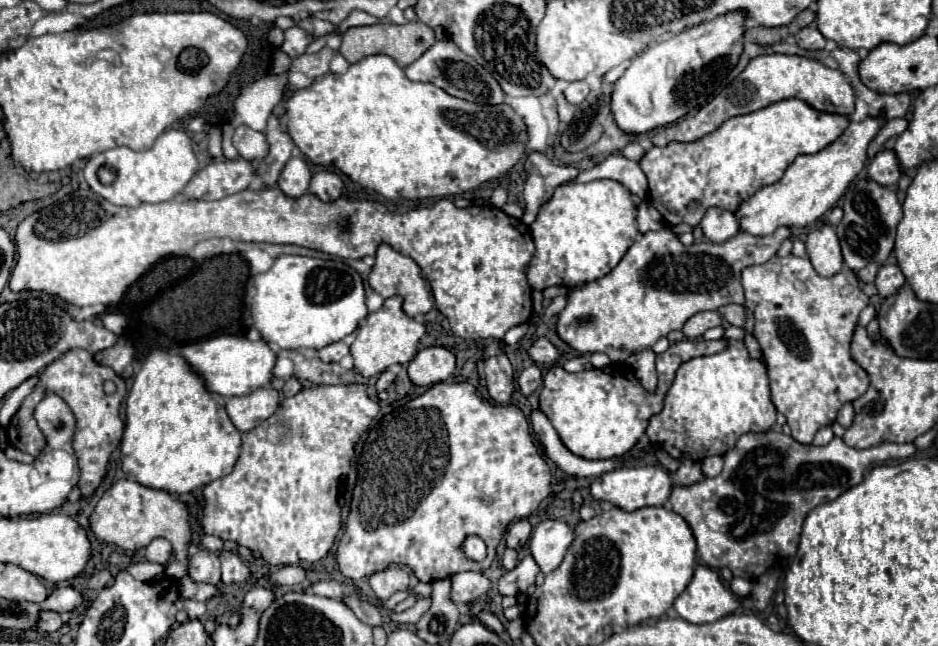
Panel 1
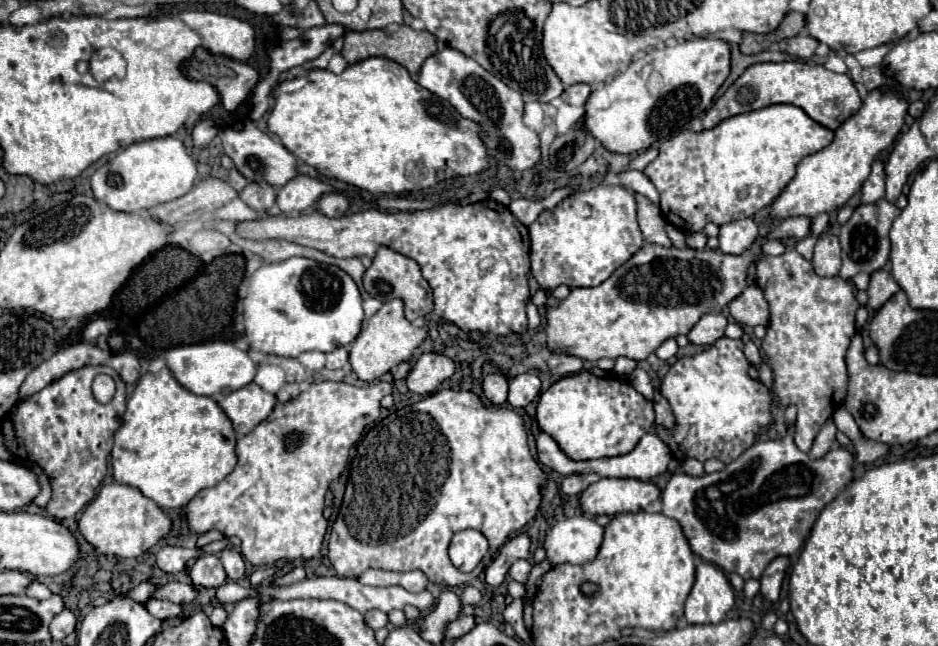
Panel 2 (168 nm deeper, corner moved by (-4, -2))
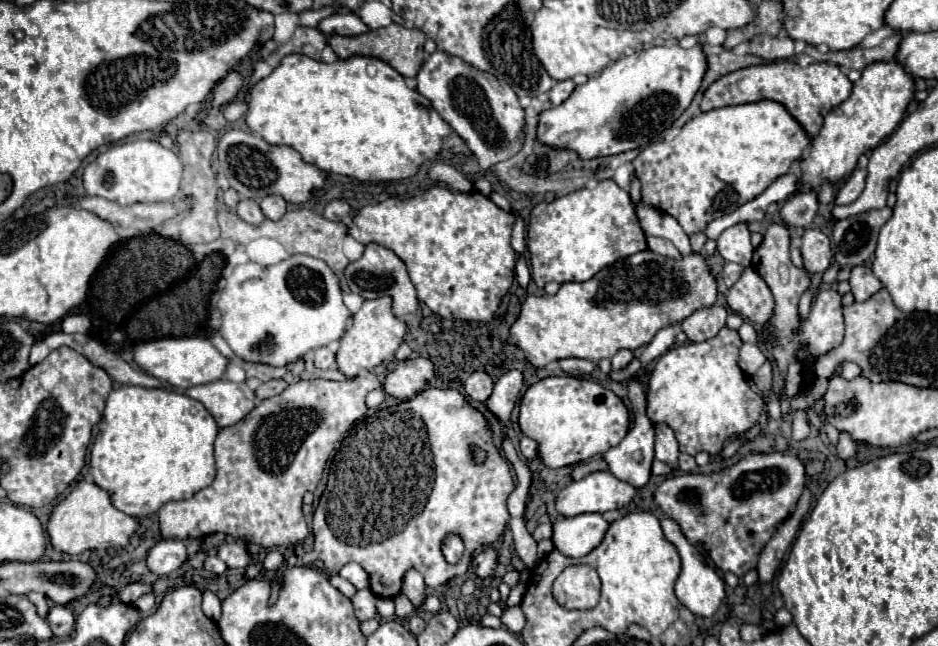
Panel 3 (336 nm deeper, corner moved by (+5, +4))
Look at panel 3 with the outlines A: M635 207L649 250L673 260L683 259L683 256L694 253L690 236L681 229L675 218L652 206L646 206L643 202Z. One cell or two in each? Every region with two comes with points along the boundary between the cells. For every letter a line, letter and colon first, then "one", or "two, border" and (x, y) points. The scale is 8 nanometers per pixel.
A: two, border (646, 236), (653, 235), (667, 239), (683, 255)

